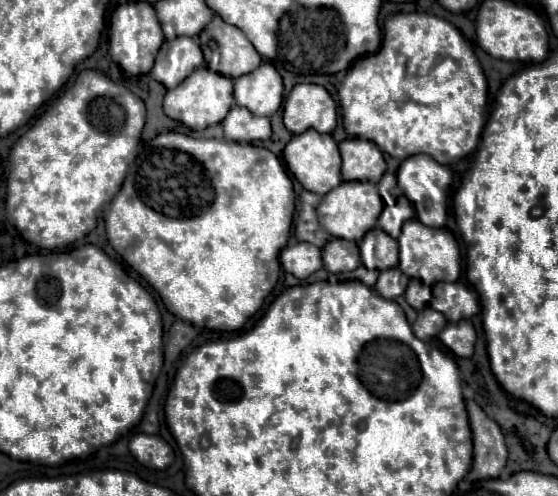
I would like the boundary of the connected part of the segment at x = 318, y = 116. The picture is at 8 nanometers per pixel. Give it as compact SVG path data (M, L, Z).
M295 85L283 107L283 123L291 133L315 129L333 133L337 125L337 107L321 85Z

